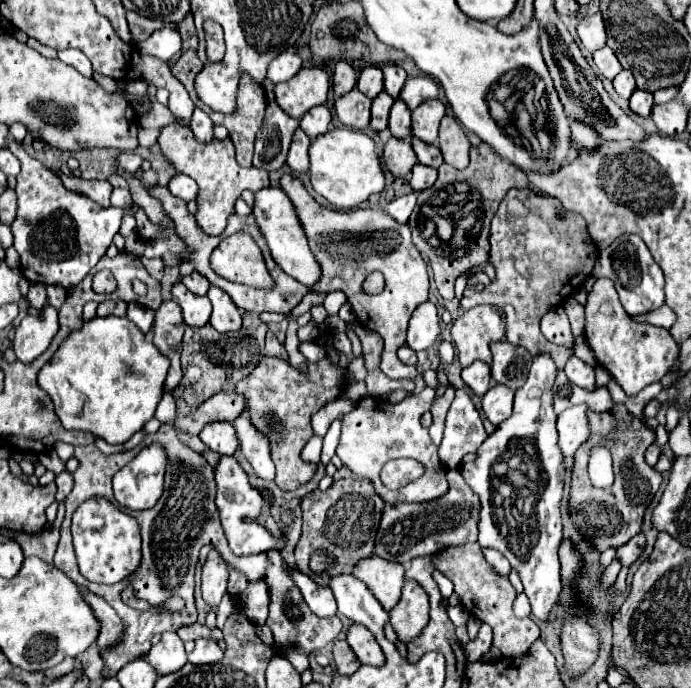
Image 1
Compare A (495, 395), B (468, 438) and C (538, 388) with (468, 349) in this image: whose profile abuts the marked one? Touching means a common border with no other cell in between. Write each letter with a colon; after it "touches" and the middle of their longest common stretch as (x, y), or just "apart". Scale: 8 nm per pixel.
A: apart
B: apart
C: apart

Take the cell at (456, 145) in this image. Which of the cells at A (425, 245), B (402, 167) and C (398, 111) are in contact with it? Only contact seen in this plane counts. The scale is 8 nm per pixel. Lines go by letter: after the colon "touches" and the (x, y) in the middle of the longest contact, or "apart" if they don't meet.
A: touches (458, 168)
B: apart
C: apart

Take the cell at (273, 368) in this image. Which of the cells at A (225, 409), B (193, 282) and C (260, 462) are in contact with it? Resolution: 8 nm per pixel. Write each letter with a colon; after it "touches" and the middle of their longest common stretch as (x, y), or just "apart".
A: touches (244, 397)
B: apart
C: touches (269, 442)

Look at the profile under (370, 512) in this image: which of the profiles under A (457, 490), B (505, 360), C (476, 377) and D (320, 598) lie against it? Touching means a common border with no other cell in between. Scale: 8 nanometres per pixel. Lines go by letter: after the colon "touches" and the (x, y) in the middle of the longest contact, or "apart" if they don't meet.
A: touches (378, 528)
B: apart
C: apart
D: touches (305, 574)

